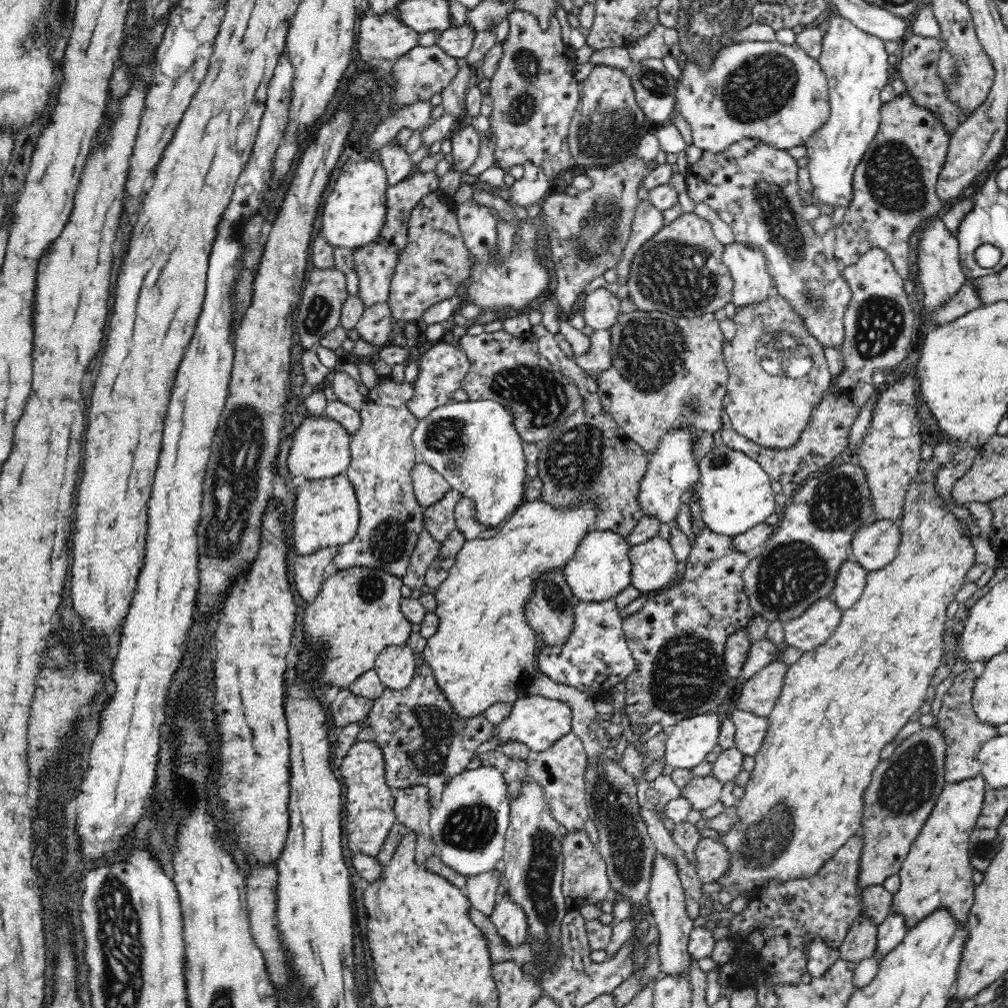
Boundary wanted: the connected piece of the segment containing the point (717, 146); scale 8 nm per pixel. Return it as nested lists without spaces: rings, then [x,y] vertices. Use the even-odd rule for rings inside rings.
[[[770,40],[770,42],[762,41],[740,41],[739,43],[728,44],[724,48],[720,48],[714,54],[714,58],[710,64],[705,64],[704,61],[686,62],[685,69],[677,78],[677,98],[675,107],[683,118],[690,124],[691,134],[693,138],[692,146],[700,148],[702,151],[710,151],[719,153],[725,151],[731,144],[737,143],[744,139],[758,139],[766,143],[772,148],[777,148],[786,151],[793,146],[802,146],[806,140],[813,135],[818,128],[822,126],[829,119],[830,116],[830,103],[828,96],[828,87],[826,75],[823,74],[821,64],[818,59],[808,56],[800,46],[796,43],[792,45],[782,44],[777,40]]]

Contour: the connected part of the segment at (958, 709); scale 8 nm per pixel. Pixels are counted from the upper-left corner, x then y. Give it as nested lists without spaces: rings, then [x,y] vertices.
[[[967,668],[964,672],[958,674],[952,686],[944,698],[942,698],[942,709],[937,716],[938,722],[935,724],[943,732],[946,745],[945,762],[945,782],[962,782],[970,777],[978,776],[981,772],[981,764],[978,761],[978,754],[982,749],[982,744],[990,738],[998,735],[997,727],[982,723],[974,715],[974,706],[972,705],[972,692],[974,692],[975,680],[978,678],[978,671]]]

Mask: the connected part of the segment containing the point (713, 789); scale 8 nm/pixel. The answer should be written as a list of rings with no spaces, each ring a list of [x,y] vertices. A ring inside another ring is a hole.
[[[695,776],[681,788],[681,796],[688,799],[694,810],[706,810],[720,800],[722,784],[715,776]]]

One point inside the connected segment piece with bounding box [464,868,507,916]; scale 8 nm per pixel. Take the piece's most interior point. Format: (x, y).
(481, 890)

